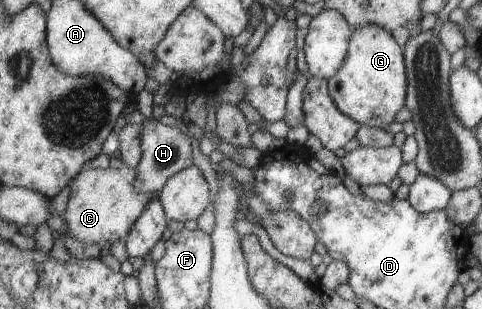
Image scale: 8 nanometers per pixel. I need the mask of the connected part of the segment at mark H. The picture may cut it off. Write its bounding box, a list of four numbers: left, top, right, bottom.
[134,120,193,194]

